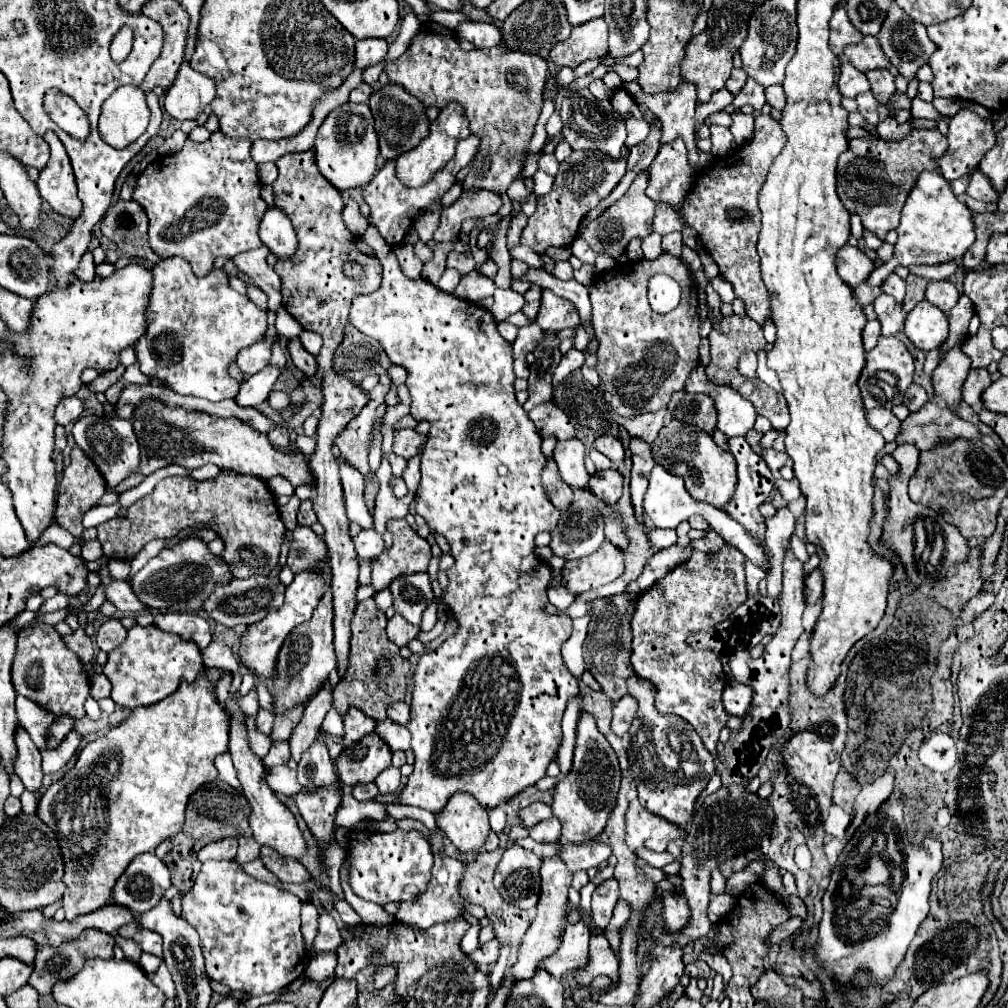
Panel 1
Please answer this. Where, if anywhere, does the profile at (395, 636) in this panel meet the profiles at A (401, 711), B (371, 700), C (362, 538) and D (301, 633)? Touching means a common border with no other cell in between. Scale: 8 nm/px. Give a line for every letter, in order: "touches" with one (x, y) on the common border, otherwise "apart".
A: apart
B: touches (387, 636)
C: apart
D: apart

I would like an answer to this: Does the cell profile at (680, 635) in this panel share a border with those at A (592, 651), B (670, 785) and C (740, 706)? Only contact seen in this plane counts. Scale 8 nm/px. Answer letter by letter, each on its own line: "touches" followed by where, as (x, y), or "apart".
A: touches (632, 636)
B: touches (674, 714)
C: touches (721, 699)

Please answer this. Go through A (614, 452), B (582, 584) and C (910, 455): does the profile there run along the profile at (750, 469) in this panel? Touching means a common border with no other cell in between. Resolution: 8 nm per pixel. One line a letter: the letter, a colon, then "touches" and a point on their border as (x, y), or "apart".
A: apart
B: apart
C: apart

